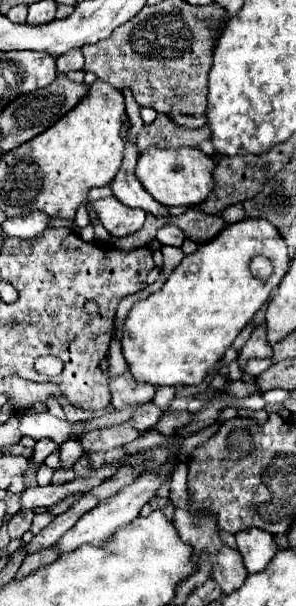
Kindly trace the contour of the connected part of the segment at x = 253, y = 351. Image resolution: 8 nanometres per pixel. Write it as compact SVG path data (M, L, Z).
M261 324L261 326L257 326L257 328L253 330L251 338L249 338L247 344L243 346L243 350L239 352L239 364L241 364L241 368L243 368L243 364L245 364L249 358L267 358L267 356L271 356L271 352L273 352L273 348L271 348L271 344L267 342L267 328L265 328L265 324Z

